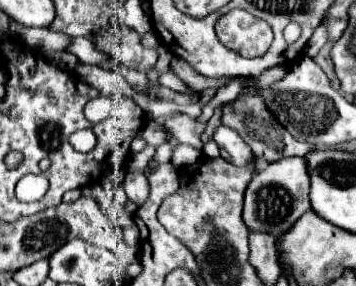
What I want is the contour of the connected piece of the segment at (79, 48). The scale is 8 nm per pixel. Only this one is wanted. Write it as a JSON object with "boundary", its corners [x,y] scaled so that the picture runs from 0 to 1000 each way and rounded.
{"boundary":[[[244,129],[202,133],[202,150],[188,175],[244,224],[284,227],[303,210],[301,192],[275,178],[258,140]]]}

